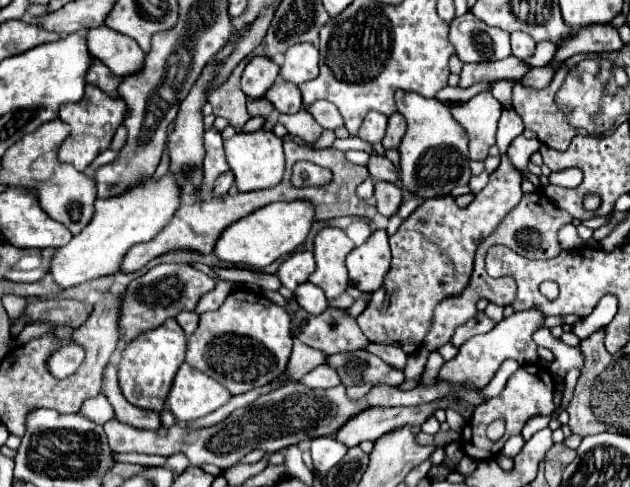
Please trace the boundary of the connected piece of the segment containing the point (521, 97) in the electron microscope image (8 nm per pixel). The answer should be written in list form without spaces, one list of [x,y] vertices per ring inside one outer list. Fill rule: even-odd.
[[[565,65],[559,67],[559,71],[555,73],[553,81],[545,89],[533,89],[533,87],[527,87],[527,85],[521,85],[521,83],[515,83],[515,87],[513,87],[513,109],[523,119],[525,129],[531,129],[539,137],[539,141],[543,145],[547,145],[551,149],[561,149],[561,151],[565,151],[569,147],[569,143],[571,143],[573,137],[589,135],[584,129],[569,127],[565,123],[565,115],[567,113],[563,109],[559,109],[559,105],[555,103],[555,93],[561,87],[561,81],[565,79],[565,73],[567,73],[567,67]]]

